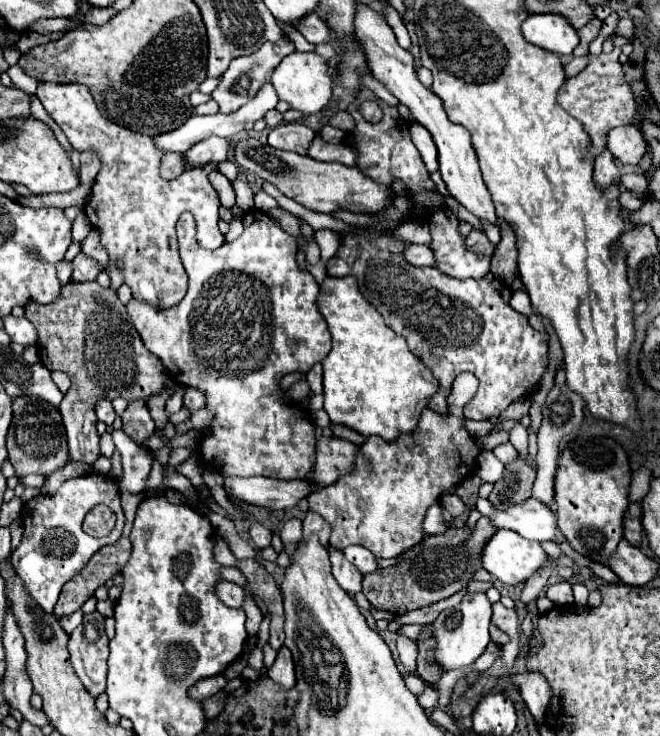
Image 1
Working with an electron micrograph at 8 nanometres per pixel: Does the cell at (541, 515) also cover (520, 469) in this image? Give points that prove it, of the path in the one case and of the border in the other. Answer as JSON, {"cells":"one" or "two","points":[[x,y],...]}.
{"cells":"two","points":[[488,499],[493,508],[506,510],[511,506],[522,504],[532,496]]}

